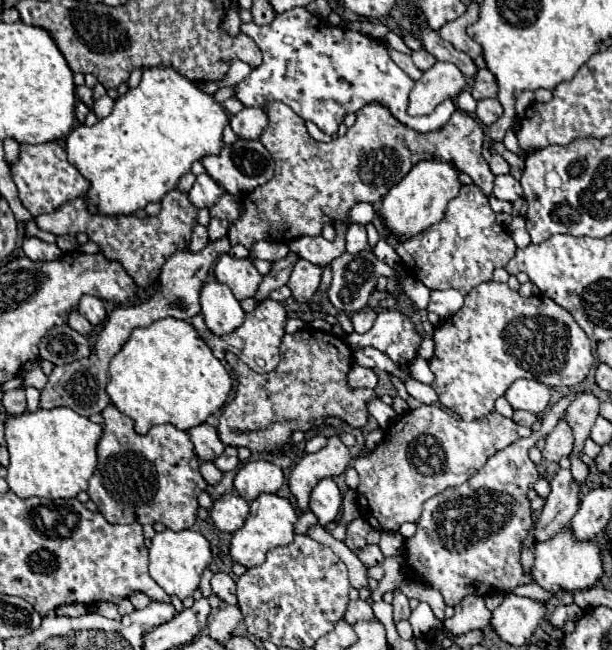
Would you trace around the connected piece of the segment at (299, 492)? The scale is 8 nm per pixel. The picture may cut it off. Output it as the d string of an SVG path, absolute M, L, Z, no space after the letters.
M335 436L327 438L327 446L323 446L319 452L305 454L303 458L299 458L289 476L289 488L303 512L307 510L313 486L327 476L343 474L349 466L349 460L349 448Z

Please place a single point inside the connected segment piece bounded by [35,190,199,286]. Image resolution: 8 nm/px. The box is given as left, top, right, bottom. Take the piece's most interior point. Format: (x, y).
(142, 246)

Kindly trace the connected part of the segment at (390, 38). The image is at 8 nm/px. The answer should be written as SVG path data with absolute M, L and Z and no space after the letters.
M390 31L385 36L385 43L388 47L405 54L411 55L412 51L406 46L400 36L393 31Z

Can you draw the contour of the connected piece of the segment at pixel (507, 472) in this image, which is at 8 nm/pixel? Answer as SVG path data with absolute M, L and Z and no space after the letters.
M581 392L557 400L547 414L543 414L541 428L537 432L499 450L465 484L447 488L423 504L417 534L407 540L407 570L411 578L423 580L431 588L439 590L447 606L455 606L469 594L505 594L513 592L521 584L533 582L533 576L527 574L519 562L523 540L533 528L533 510L527 492L541 478L527 452L537 444L537 440L545 438L555 428L555 424L565 416L567 406L579 394Z

